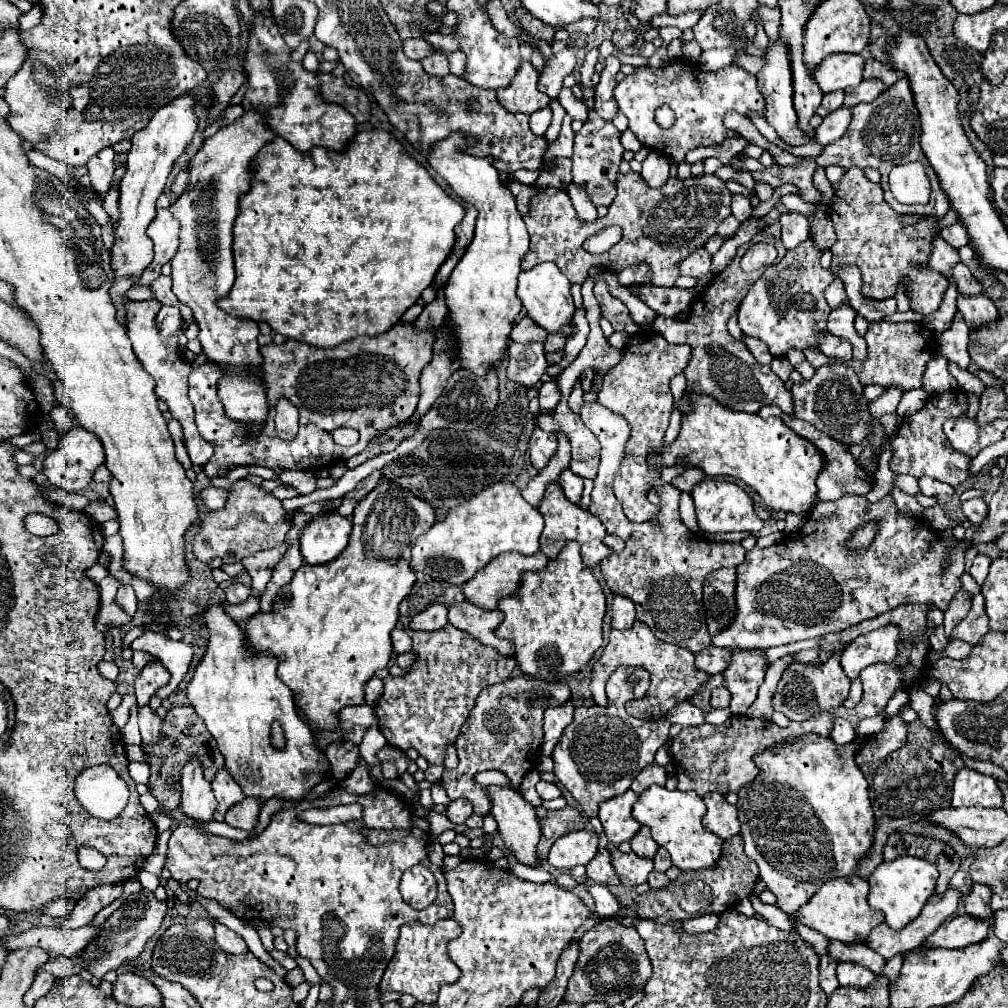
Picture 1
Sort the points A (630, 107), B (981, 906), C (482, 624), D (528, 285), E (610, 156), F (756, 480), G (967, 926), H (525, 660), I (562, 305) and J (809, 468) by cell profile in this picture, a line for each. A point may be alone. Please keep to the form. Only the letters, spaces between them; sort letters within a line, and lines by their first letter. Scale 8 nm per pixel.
A
B
C
D I
E
F J
G
H

